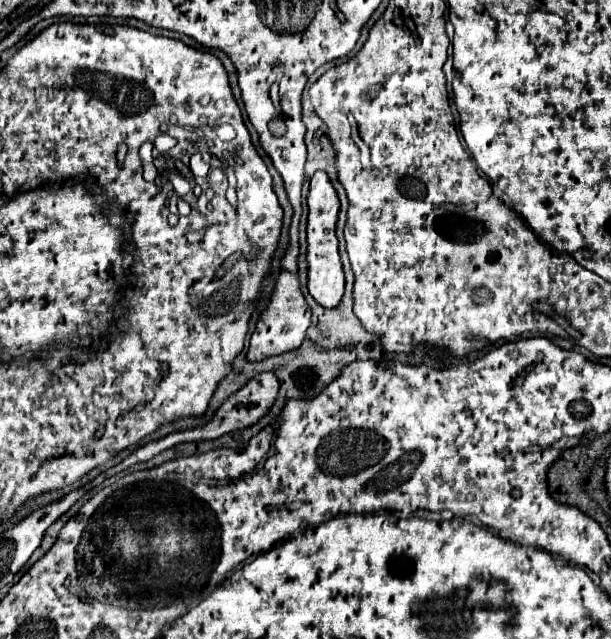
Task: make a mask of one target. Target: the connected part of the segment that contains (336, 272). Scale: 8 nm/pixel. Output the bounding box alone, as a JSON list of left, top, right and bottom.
[308,170,344,308]

